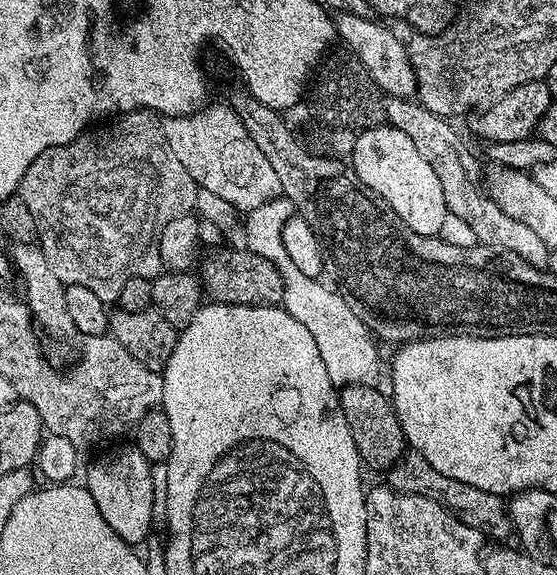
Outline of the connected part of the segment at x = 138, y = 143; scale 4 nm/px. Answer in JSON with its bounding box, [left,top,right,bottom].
[20,110,200,306]

